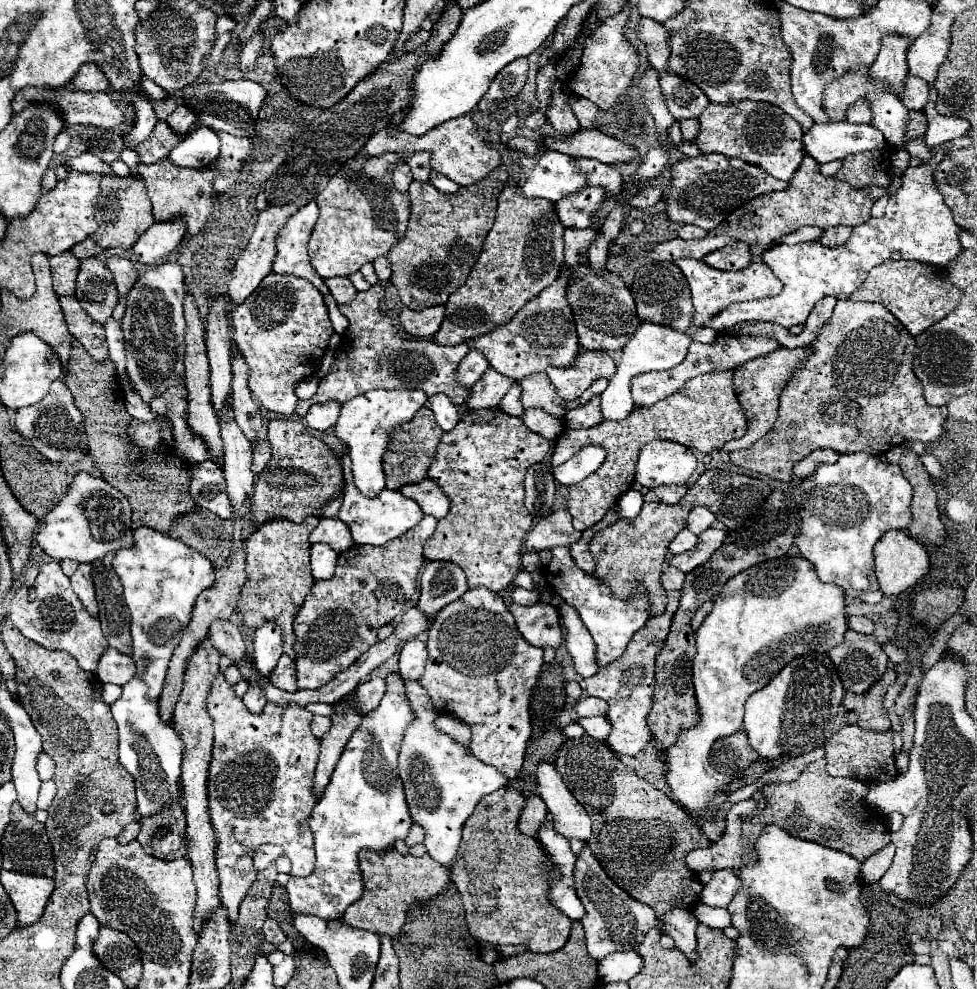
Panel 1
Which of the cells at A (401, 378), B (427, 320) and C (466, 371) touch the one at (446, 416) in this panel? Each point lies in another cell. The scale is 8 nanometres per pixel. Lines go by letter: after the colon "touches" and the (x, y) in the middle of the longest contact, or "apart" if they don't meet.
A: touches (447, 396)
B: apart
C: apart

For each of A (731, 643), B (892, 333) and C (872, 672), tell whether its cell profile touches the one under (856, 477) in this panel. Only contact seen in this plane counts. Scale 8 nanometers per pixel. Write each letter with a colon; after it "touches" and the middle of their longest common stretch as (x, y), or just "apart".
A: touches (819, 578)
B: touches (860, 451)
C: apart

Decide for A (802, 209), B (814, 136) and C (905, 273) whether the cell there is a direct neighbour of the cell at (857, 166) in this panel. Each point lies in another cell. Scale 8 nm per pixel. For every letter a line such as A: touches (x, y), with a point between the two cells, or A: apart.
A: touches (857, 187)
B: touches (863, 150)
C: apart

